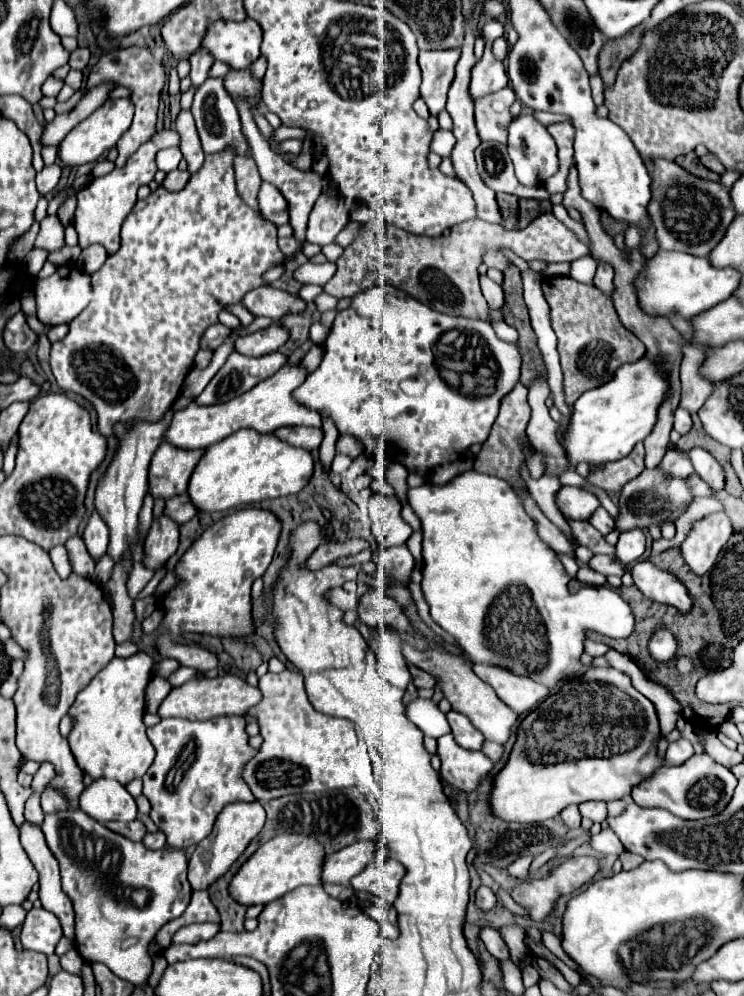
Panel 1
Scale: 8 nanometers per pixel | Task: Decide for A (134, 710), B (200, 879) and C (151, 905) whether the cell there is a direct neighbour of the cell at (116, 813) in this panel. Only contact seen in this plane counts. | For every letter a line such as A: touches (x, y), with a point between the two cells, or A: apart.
A: touches (111, 778)
B: apart
C: touches (90, 816)

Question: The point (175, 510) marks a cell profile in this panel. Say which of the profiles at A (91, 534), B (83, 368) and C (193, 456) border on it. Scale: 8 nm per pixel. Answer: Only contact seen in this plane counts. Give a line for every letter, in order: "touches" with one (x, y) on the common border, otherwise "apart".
A: apart
B: apart
C: touches (175, 495)

